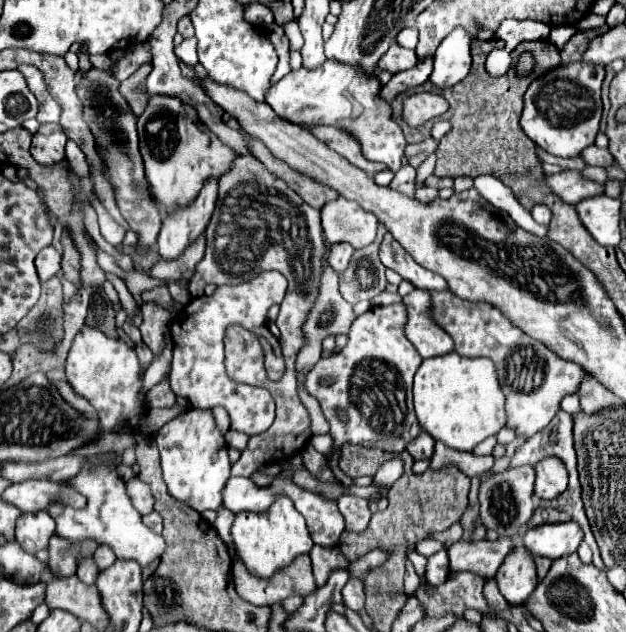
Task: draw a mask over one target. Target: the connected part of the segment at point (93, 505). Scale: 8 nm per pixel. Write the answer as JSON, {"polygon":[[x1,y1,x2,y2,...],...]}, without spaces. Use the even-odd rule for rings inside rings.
{"polygon":[[97,466,97,470,85,470,85,474,79,474,77,478,69,480,77,492,81,492,87,498,87,506,83,510,73,510,65,506,51,506,49,514,57,522,57,534,67,540,81,540,81,538,93,538,99,544,111,546,117,558,123,560,135,560,141,566,147,566,155,558,159,558,165,550,165,542,161,536,153,534,147,526,143,526,139,512,133,508,127,492,125,482,117,476,115,470,109,470,105,466]]}

